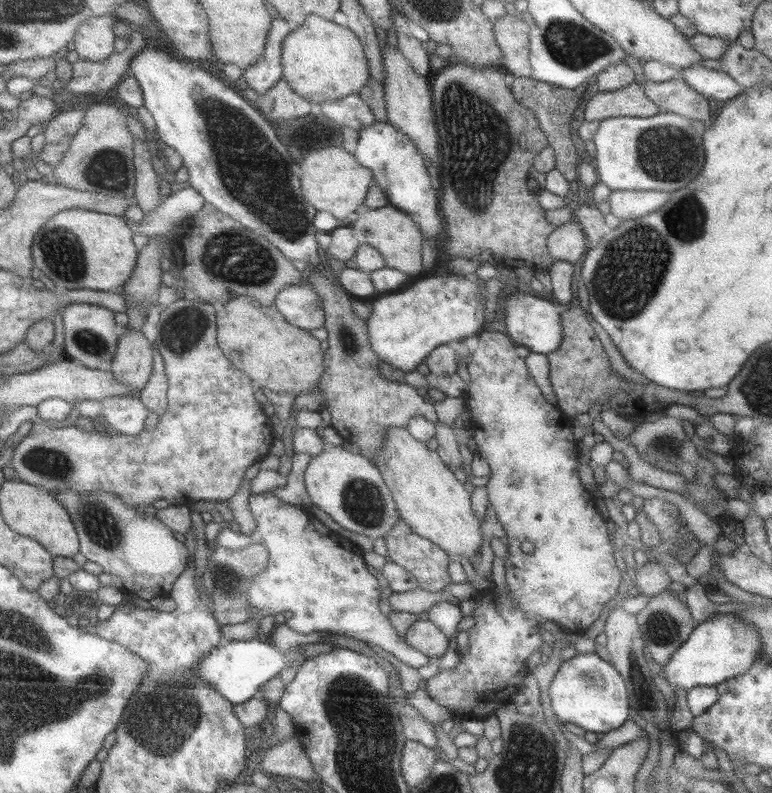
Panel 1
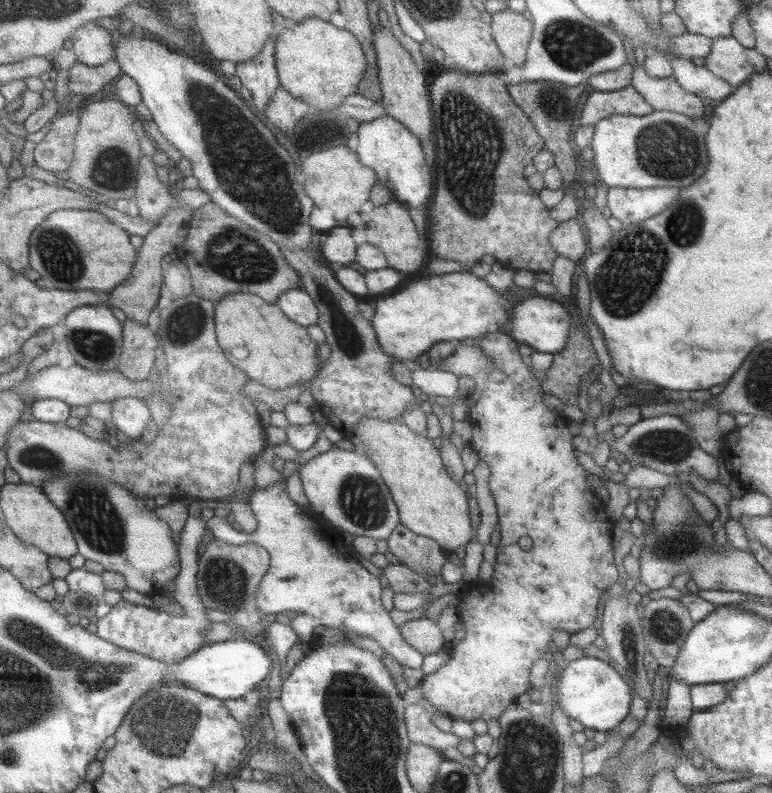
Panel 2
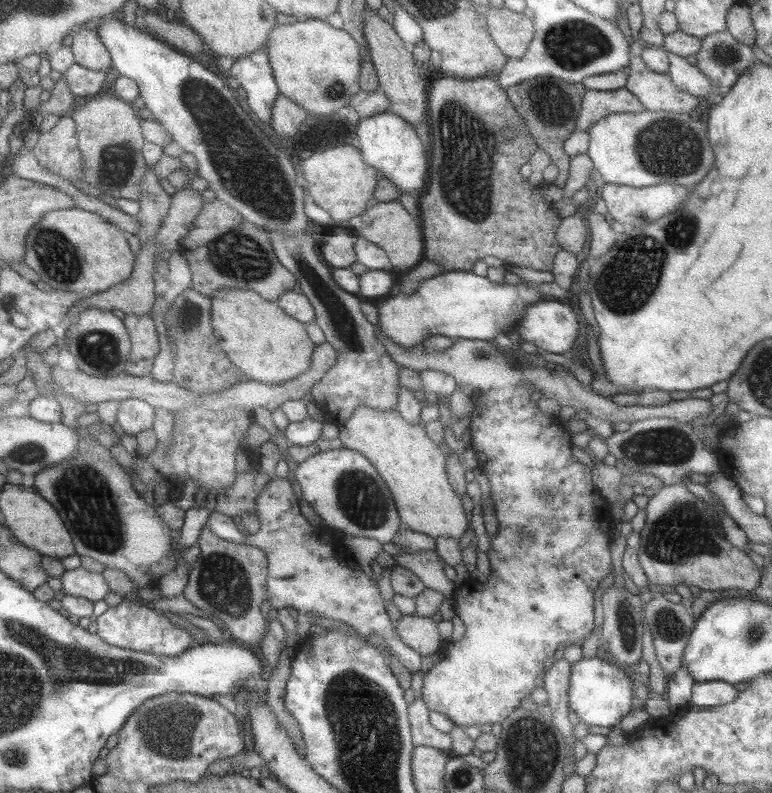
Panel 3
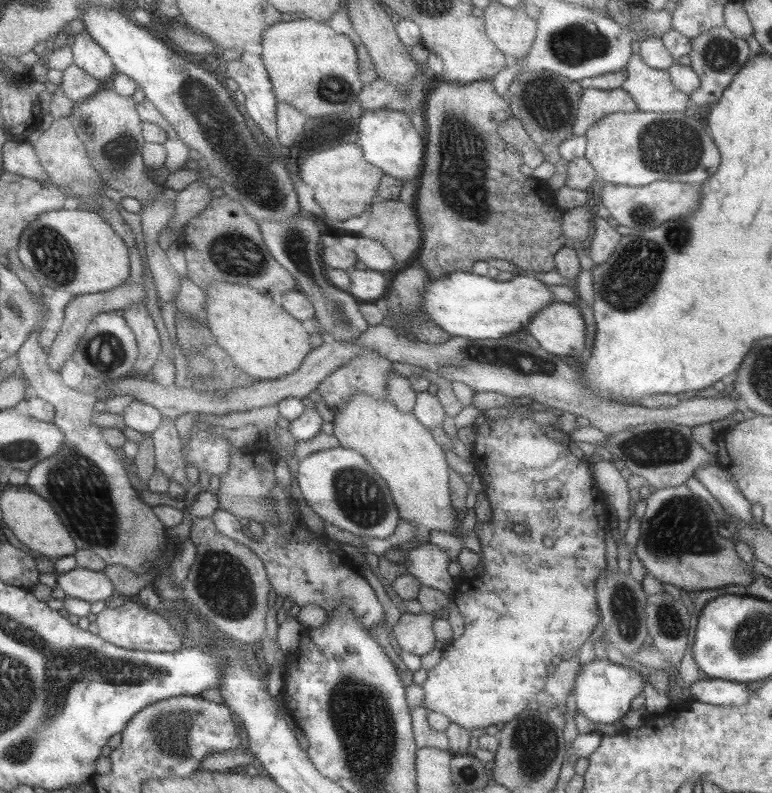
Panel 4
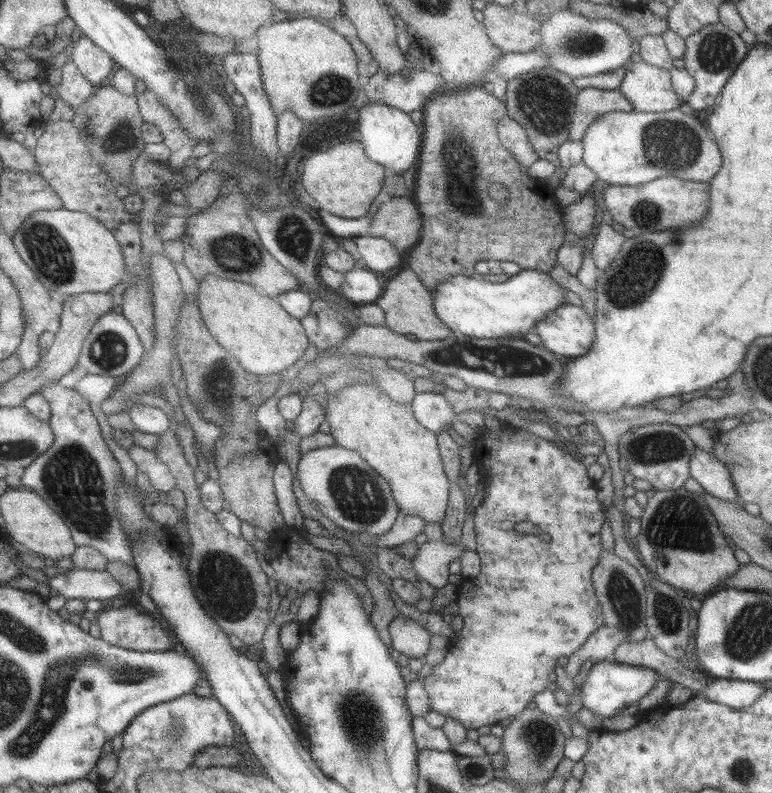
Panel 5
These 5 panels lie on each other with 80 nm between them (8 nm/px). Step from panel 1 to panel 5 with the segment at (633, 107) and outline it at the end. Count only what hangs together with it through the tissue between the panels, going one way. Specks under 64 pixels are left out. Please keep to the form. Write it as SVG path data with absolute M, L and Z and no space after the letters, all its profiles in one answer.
M587 87L578 89L568 140L580 140L584 130L603 114L610 111L632 112L631 103L618 91Z

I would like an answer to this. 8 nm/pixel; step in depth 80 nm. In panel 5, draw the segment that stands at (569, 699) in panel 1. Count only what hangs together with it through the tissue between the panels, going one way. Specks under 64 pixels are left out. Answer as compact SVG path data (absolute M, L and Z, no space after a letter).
M612 660L593 661L589 673L581 685L580 697L582 706L595 712L601 718L621 714L633 702L645 696L657 682L658 672L643 665L614 663Z

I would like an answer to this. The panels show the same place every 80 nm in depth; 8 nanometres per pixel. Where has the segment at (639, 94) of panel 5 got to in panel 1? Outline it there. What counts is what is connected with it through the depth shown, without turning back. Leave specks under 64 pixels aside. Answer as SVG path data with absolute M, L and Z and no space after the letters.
M680 76L663 82L651 82L644 78L640 87L647 98L661 111L679 116L709 122L707 98L689 88Z

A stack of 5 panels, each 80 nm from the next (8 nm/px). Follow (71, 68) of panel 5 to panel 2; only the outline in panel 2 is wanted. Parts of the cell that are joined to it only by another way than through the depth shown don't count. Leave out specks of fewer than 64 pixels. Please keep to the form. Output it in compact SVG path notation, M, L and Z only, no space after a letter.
M116 56L102 65L87 65L78 62L70 71L70 87L76 100L88 94L100 92L101 88L124 72Z

